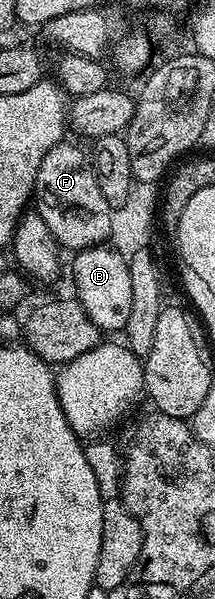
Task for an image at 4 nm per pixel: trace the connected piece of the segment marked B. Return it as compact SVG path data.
M107 244L88 246L78 251L71 262L71 274L75 277L74 297L85 308L89 320L97 324L100 332L126 331L129 311L133 305L133 280L129 280L129 262Z

